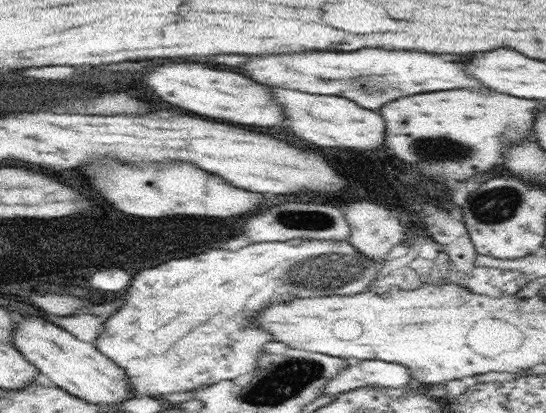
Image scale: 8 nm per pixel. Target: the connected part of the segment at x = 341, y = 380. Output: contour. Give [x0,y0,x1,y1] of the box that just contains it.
[322,359,411,395]

